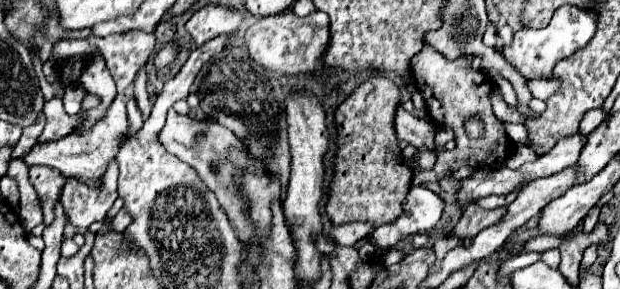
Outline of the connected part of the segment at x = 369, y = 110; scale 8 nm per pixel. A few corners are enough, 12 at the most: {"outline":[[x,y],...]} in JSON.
{"outline":[[364,81],[338,107],[334,225],[394,221],[398,85]]}

